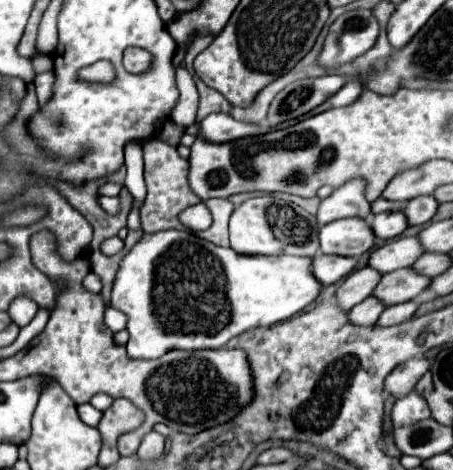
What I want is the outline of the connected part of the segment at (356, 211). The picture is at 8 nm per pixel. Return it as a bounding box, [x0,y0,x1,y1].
[318,180,370,226]

